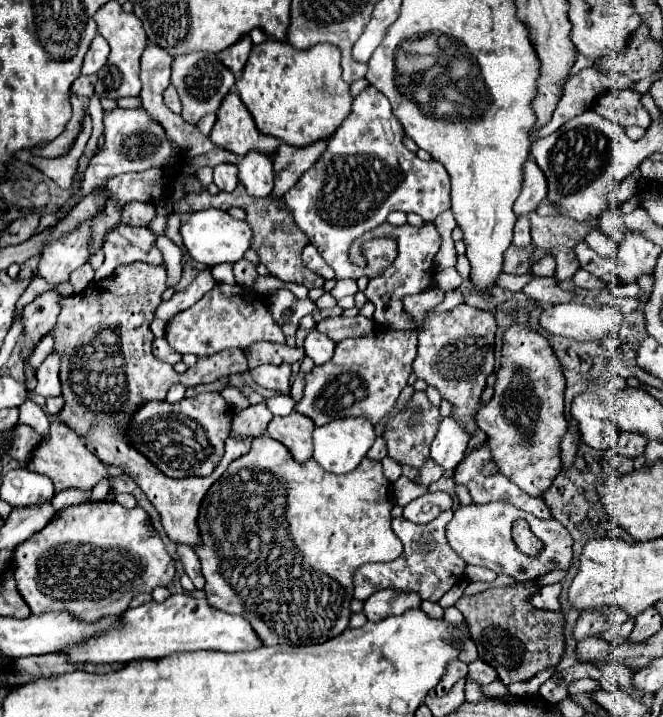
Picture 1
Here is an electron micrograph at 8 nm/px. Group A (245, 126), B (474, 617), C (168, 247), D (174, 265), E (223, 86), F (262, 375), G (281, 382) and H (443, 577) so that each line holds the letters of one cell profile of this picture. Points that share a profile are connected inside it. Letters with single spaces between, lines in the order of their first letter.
A
B
C D
E
F G
H

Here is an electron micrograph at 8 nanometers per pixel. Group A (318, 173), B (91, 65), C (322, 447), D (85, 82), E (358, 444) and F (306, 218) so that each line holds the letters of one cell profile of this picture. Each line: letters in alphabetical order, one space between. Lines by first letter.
A F
B
C E
D

